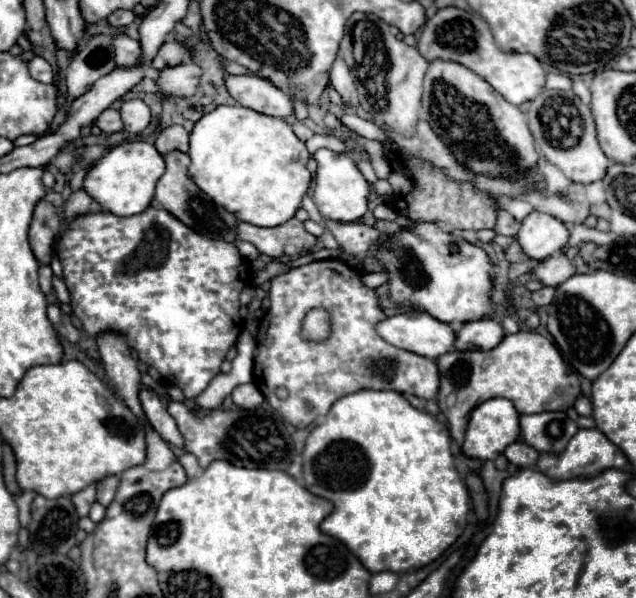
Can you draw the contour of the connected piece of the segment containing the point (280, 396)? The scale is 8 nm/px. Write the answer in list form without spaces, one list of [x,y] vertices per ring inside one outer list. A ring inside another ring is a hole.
[[[328,259],[328,261],[312,261],[308,265],[290,269],[284,275],[278,275],[272,279],[270,285],[270,309],[260,319],[258,327],[258,353],[254,357],[254,383],[262,391],[262,395],[268,399],[270,407],[278,411],[290,425],[302,429],[316,421],[316,417],[324,417],[328,409],[338,401],[340,397],[348,393],[356,393],[360,389],[390,389],[402,395],[416,395],[422,399],[436,399],[440,379],[436,371],[436,363],[428,357],[420,357],[410,351],[400,351],[398,347],[392,347],[390,343],[384,343],[374,331],[374,325],[384,319],[378,299],[374,295],[374,289],[366,287],[360,281],[360,275],[350,269],[340,259]],[[322,307],[330,313],[334,323],[334,335],[326,343],[308,343],[300,337],[300,323],[306,315],[306,311]]]

